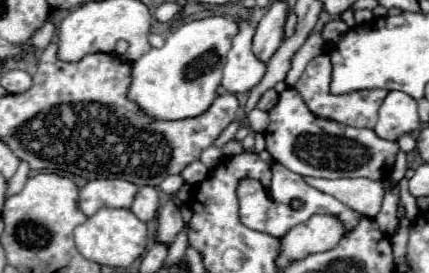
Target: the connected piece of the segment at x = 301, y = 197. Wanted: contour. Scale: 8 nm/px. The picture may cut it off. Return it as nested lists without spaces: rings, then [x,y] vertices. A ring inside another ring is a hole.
[[[276,162],[272,164],[272,198],[264,194],[264,186],[258,180],[250,180],[250,178],[240,180],[236,194],[238,194],[238,206],[240,206],[238,210],[240,222],[256,232],[264,232],[274,238],[282,238],[290,228],[294,228],[300,222],[306,222],[314,214],[328,214],[328,216],[340,218],[342,222],[346,222],[346,234],[364,218],[364,214],[348,208],[334,196],[308,186],[302,176],[290,172],[288,168]]]

